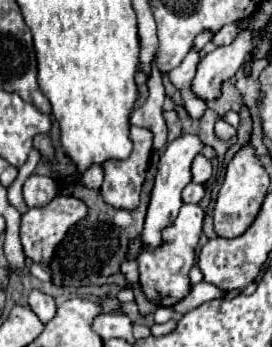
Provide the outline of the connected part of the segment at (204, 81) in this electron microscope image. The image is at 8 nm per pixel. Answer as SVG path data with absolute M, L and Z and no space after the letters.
M242 30L230 46L220 46L214 52L200 58L196 76L190 82L194 96L198 96L204 102L210 102L222 96L222 90L220 90L222 82L232 78L236 70L250 56L254 48L252 36L254 36L252 30Z

